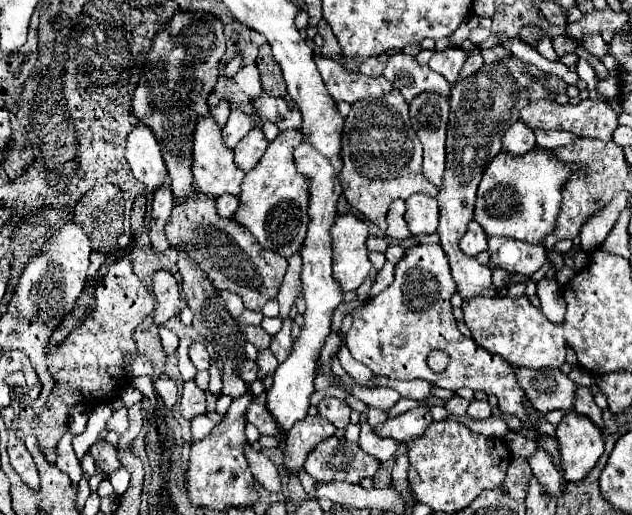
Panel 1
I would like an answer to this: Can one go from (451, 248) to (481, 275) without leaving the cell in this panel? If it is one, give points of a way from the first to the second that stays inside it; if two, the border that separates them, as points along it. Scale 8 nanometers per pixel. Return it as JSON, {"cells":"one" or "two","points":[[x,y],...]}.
{"cells":"one","points":[[465,264]]}

